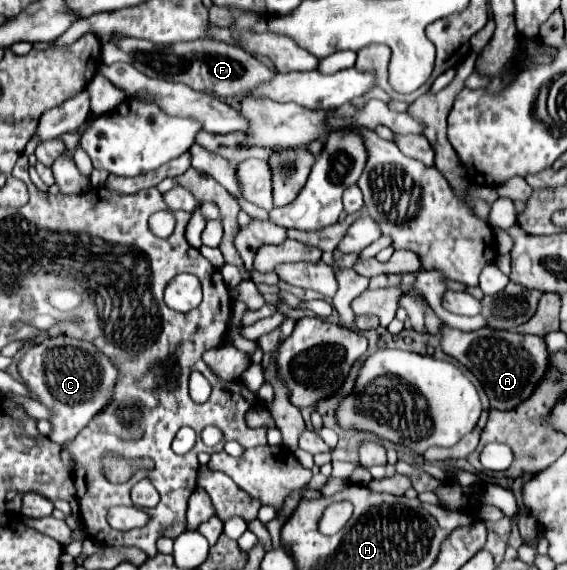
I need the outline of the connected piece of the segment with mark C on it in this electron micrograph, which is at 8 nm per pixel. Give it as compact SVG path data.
M69 336L47 338L41 344L31 346L19 360L17 370L25 380L27 390L51 410L53 416L49 422L53 430L49 432L49 438L57 444L73 440L87 422L107 406L117 382L117 368L101 350Z

